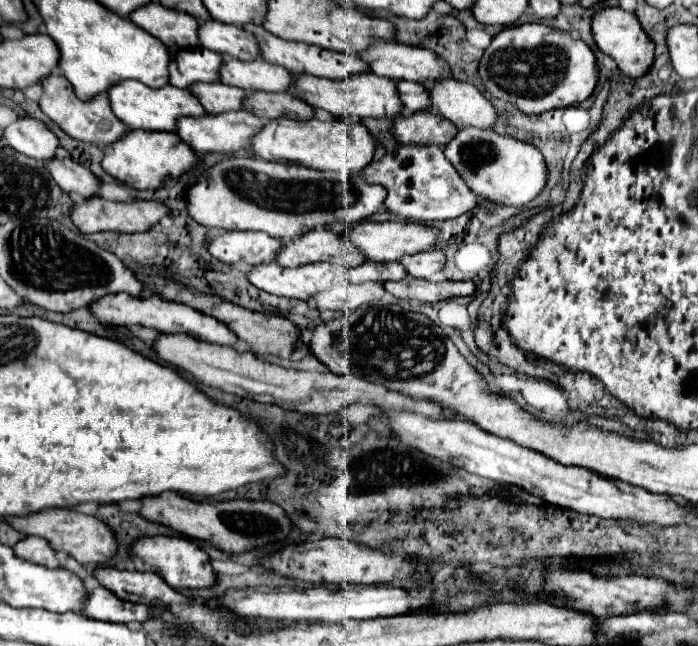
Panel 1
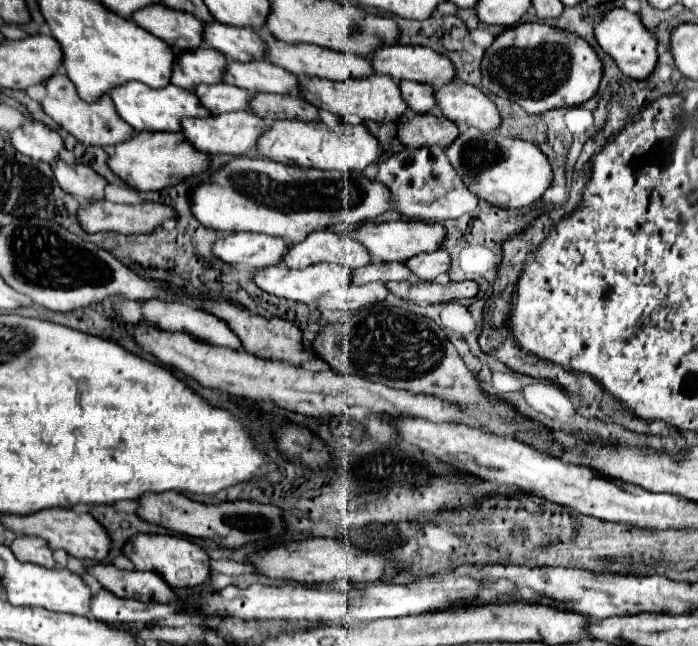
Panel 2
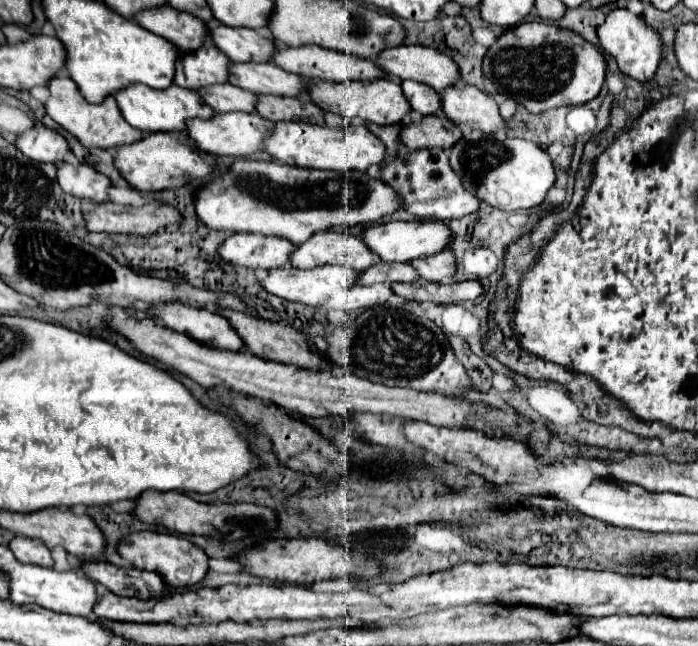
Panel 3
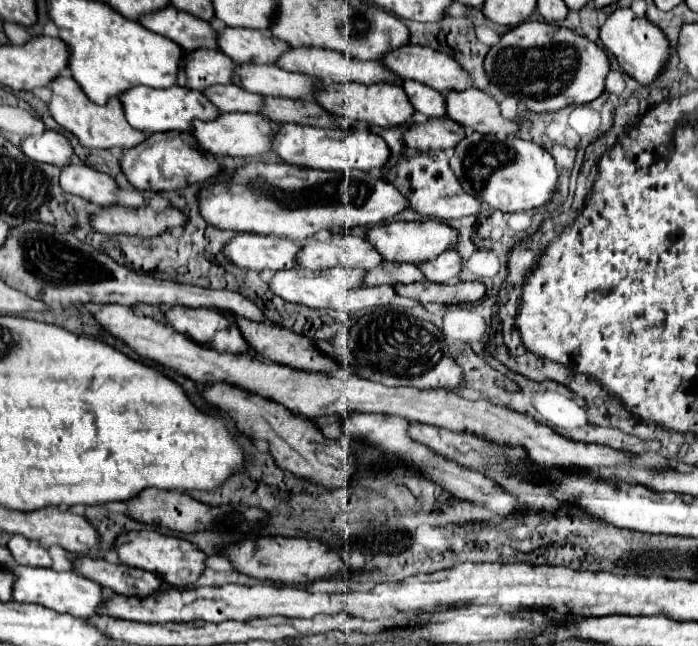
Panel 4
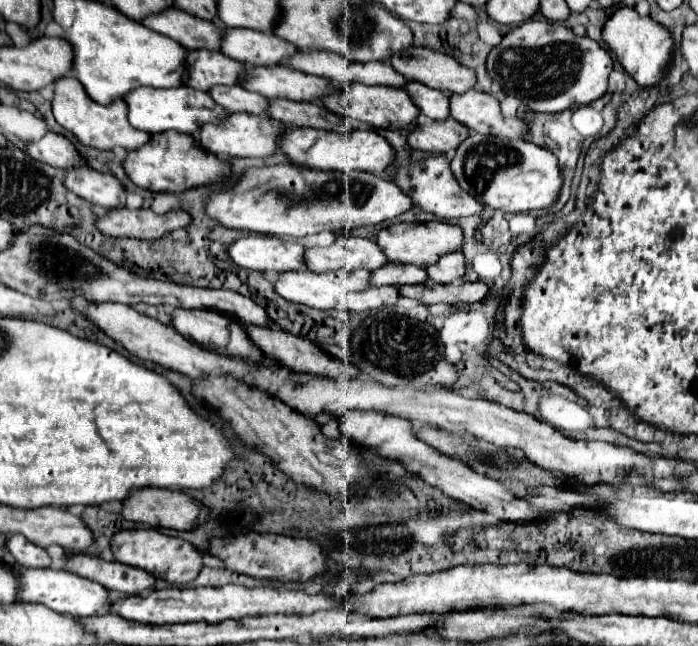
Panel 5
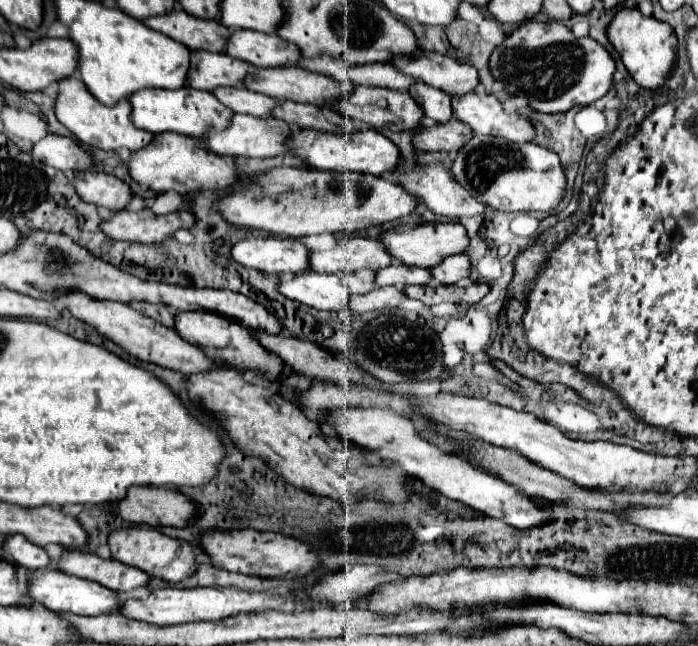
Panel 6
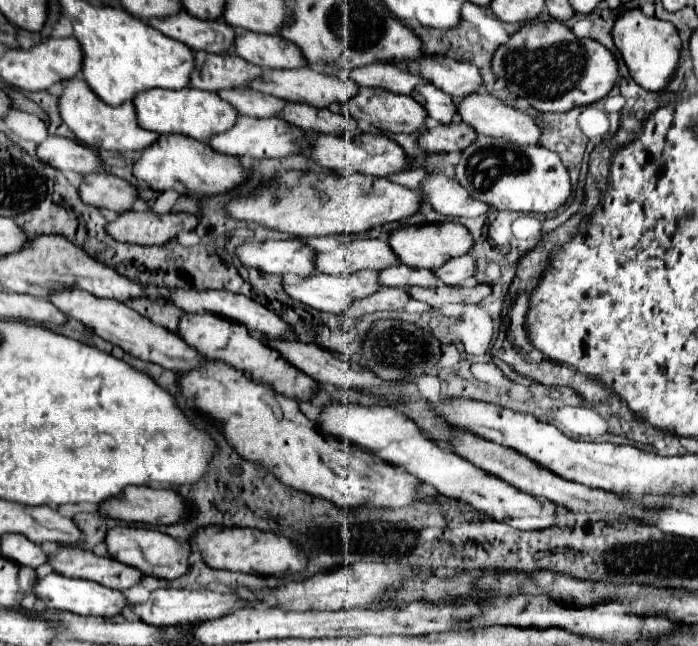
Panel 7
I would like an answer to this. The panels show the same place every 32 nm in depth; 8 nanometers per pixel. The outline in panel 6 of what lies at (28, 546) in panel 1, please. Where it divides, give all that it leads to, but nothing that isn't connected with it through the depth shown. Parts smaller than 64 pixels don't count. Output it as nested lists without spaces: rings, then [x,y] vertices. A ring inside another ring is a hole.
[[[20,534],[6,536],[6,538],[4,538],[4,544],[2,544],[2,550],[4,550],[4,554],[8,554],[16,564],[20,564],[20,566],[24,566],[24,568],[30,568],[30,570],[38,570],[38,568],[50,564],[50,558],[48,558],[48,554],[44,552],[44,548],[32,544],[30,540],[26,540],[26,538],[20,536]]]

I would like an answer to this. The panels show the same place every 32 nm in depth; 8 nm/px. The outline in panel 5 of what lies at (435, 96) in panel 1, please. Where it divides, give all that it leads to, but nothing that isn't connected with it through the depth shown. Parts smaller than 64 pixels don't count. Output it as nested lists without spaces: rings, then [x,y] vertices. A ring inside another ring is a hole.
[[[470,90],[466,94],[452,94],[450,114],[478,134],[504,136],[510,140],[524,140],[528,134],[526,122],[518,116],[506,118],[492,94],[476,90]]]

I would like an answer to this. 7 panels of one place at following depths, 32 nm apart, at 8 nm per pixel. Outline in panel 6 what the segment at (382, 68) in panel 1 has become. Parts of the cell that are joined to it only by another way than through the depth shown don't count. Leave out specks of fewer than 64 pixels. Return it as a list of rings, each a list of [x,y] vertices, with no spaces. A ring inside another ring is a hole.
[[[420,50],[416,52],[416,56],[400,56],[392,62],[404,74],[414,76],[450,96],[464,96],[476,90],[476,86],[480,84],[476,68],[436,52]]]

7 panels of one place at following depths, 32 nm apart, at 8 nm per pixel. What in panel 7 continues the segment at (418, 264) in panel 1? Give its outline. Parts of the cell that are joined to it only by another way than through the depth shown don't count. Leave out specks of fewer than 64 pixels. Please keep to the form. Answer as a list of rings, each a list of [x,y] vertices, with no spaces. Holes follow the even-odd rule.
[[[464,254],[464,256],[458,256],[458,258],[452,258],[448,260],[444,266],[440,266],[436,270],[438,278],[442,284],[446,286],[460,286],[462,282],[474,278],[476,274],[476,258],[474,254]]]

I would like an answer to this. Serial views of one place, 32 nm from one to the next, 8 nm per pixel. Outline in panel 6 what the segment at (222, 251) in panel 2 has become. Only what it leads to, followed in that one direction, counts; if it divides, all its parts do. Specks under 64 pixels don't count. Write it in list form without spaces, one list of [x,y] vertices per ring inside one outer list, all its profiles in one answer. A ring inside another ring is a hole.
[[[256,238],[240,240],[232,248],[232,256],[246,268],[264,274],[300,274],[310,272],[308,248],[294,238]]]

